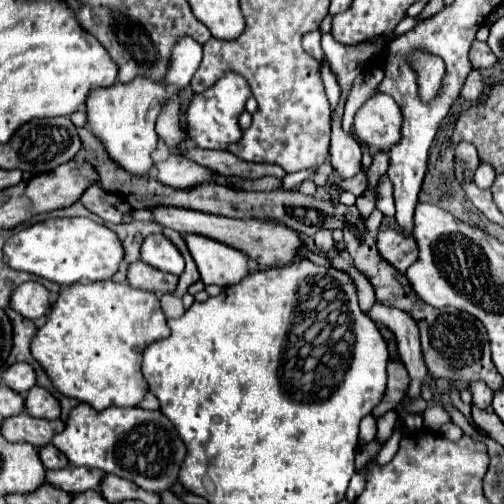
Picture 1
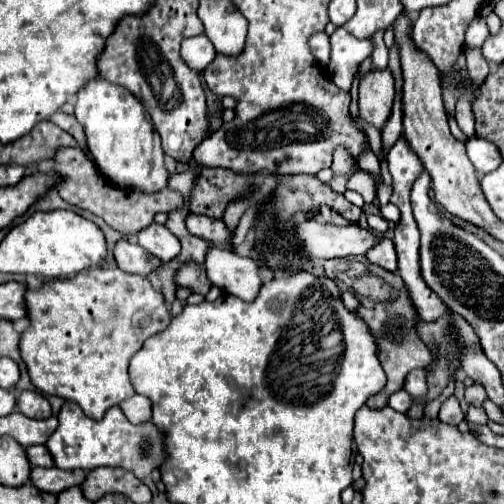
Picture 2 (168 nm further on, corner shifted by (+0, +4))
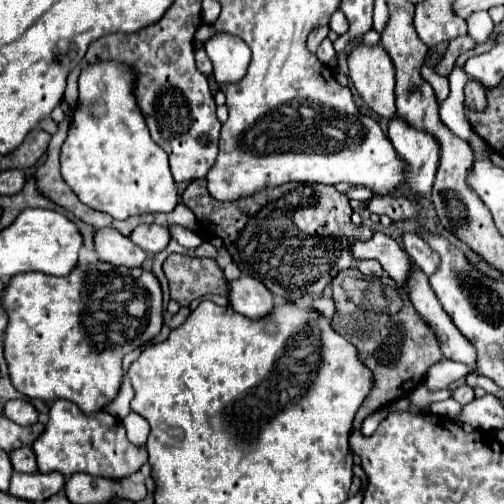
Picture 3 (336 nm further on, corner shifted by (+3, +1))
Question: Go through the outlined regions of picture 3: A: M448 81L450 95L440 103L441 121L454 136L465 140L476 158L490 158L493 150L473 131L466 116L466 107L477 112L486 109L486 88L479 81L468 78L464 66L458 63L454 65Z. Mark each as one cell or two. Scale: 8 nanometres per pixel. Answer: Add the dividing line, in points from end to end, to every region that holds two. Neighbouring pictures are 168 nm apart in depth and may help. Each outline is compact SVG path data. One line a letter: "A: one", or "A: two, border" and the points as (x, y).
A: two, border (468, 78), (463, 87), (463, 103), (465, 107)

